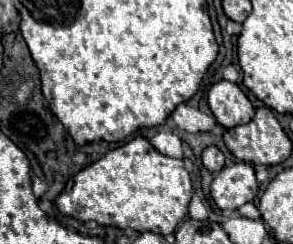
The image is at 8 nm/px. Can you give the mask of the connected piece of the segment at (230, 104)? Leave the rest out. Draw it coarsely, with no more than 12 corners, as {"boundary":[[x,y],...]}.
{"boundary":[[227,80],[209,90],[209,108],[225,128],[247,124],[255,108]]}

